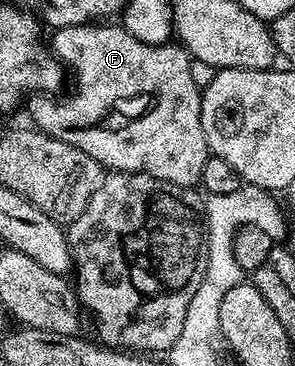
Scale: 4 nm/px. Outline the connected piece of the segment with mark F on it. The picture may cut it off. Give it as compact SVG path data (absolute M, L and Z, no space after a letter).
M83 23L82 25L74 25L73 27L62 27L55 32L56 35L50 39L50 50L61 64L76 78L76 84L72 87L69 95L61 94L59 97L53 97L48 93L36 93L27 100L28 115L31 126L38 131L45 131L50 137L54 137L58 141L66 141L70 145L74 145L74 149L82 149L82 153L86 153L90 157L94 157L94 161L98 161L100 166L113 171L129 171L130 173L146 173L150 177L158 177L162 181L170 181L170 185L182 185L183 187L195 188L199 184L202 177L202 165L206 165L210 150L206 139L206 133L203 132L202 125L202 105L201 92L202 89L194 83L190 77L190 65L192 59L183 46L177 45L175 42L169 41L159 43L158 45L146 45L146 41L138 41L138 37L134 37L123 26L104 27L108 25L93 25L91 23Z

